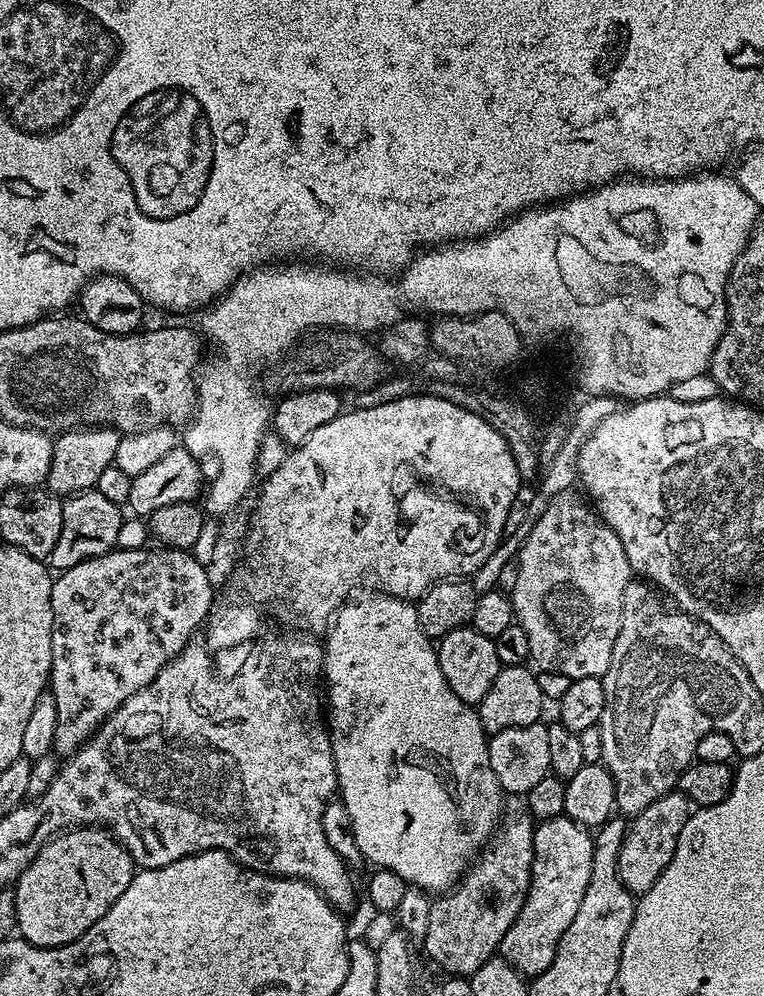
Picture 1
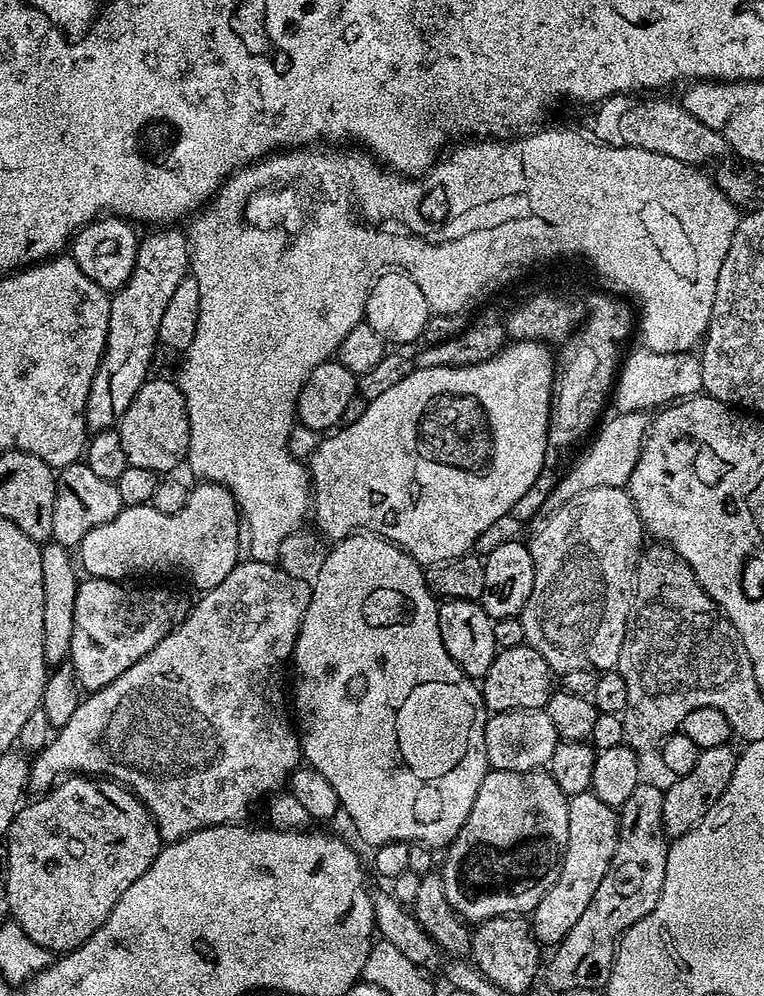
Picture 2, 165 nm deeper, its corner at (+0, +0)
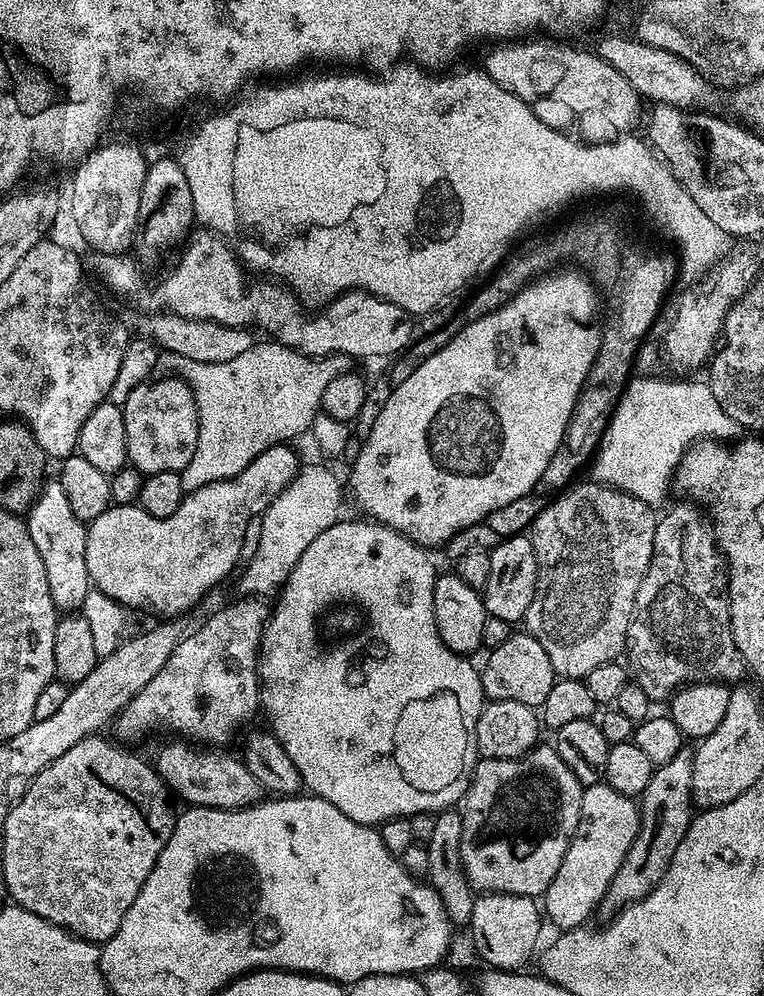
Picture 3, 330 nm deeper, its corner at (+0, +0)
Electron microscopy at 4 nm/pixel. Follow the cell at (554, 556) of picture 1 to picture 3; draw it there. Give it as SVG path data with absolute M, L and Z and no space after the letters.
M577 483L557 495L549 508L537 514L530 529L536 555L536 589L522 628L529 636L542 642L542 650L546 650L550 666L554 666L557 677L566 680L583 680L590 670L613 663L619 657L616 655L625 651L628 627L636 609L638 586L642 586L642 578L650 566L658 519L650 505L629 493L607 484L589 483Z

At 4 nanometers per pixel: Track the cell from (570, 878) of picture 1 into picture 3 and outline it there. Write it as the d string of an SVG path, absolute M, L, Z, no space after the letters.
M606 782L585 787L578 830L574 830L566 858L542 897L543 911L547 919L549 916L557 924L557 929L579 928L591 921L588 919L592 911L601 907L606 890L614 874L618 874L618 866L622 866L639 829L640 810L633 797L618 794Z

